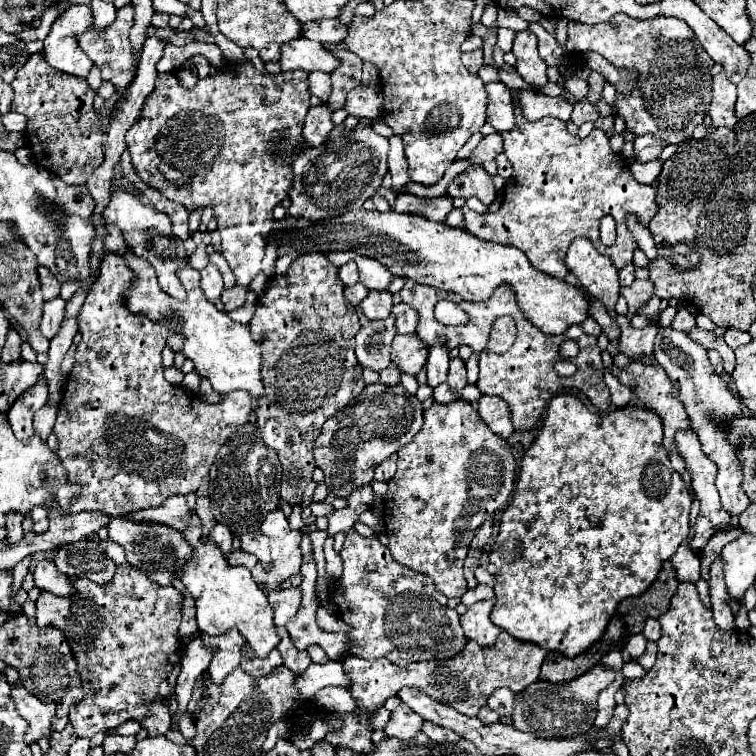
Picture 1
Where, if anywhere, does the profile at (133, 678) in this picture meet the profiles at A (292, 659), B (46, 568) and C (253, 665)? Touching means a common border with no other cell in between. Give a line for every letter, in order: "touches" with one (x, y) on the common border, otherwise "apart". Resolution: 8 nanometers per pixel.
A: apart
B: touches (62, 596)
C: apart

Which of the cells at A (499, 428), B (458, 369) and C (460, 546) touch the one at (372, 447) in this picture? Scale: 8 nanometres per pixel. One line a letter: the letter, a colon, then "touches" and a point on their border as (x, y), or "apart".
A: apart
B: apart
C: touches (415, 433)

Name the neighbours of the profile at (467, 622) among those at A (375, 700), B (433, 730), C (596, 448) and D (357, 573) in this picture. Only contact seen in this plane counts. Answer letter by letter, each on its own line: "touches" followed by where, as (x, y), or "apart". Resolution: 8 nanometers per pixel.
A: touches (488, 644)
B: apart
C: touches (491, 619)
D: touches (462, 629)

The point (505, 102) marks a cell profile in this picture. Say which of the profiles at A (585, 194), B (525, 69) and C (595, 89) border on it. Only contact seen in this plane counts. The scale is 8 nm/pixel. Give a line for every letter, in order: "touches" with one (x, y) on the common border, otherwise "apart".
A: touches (513, 112)
B: apart
C: apart

